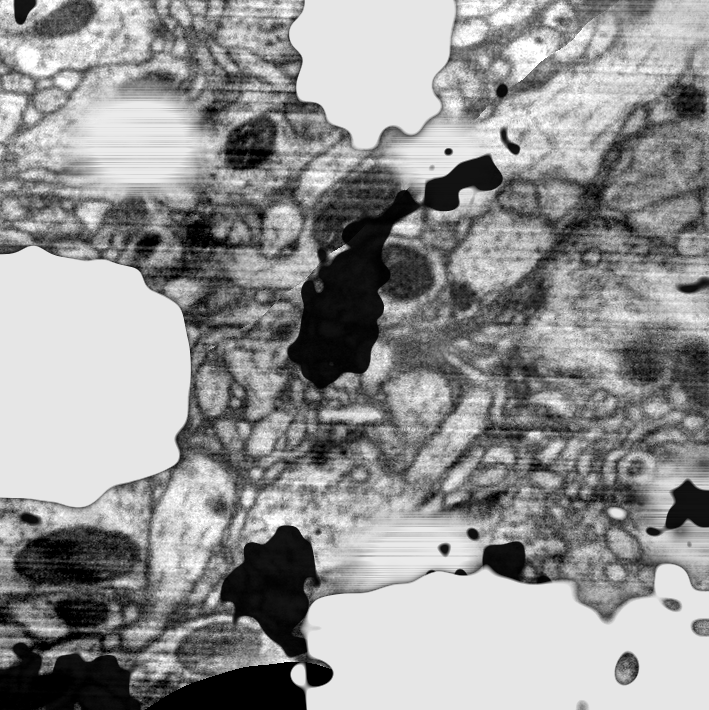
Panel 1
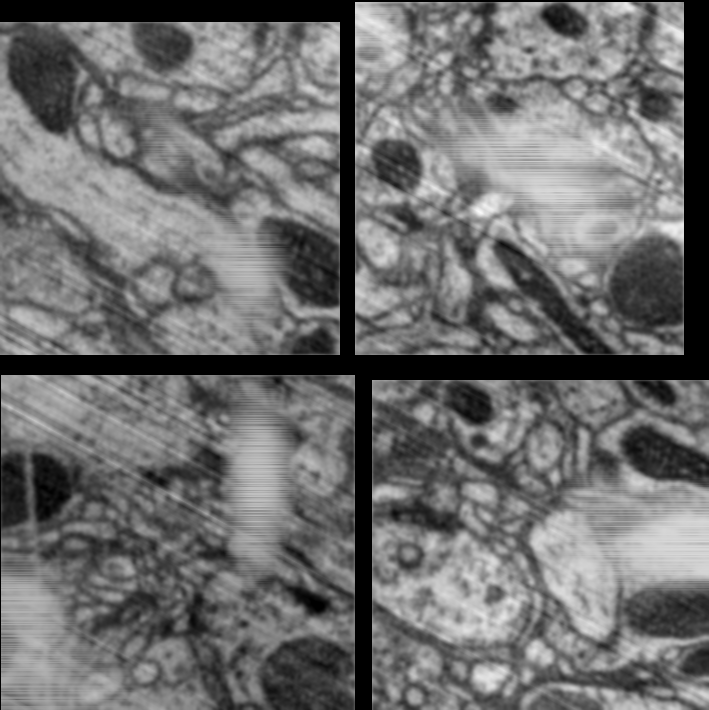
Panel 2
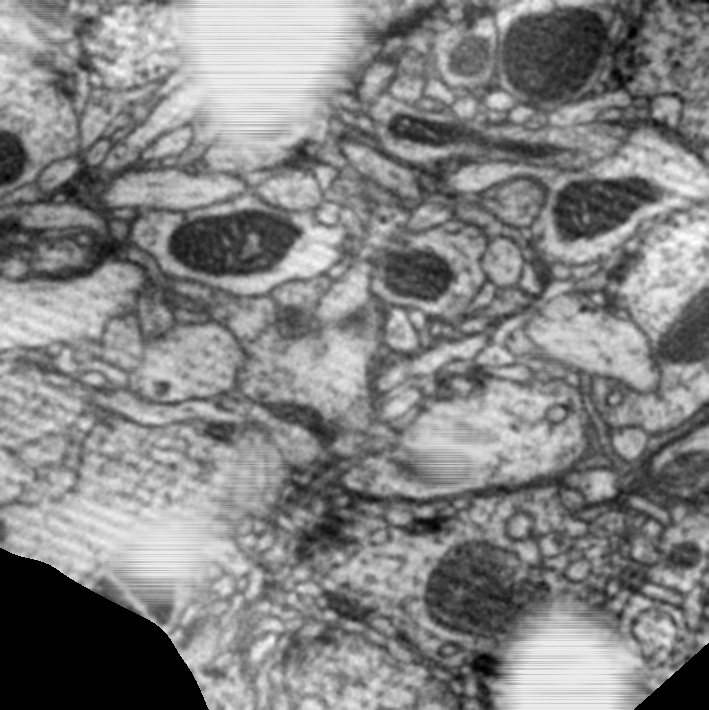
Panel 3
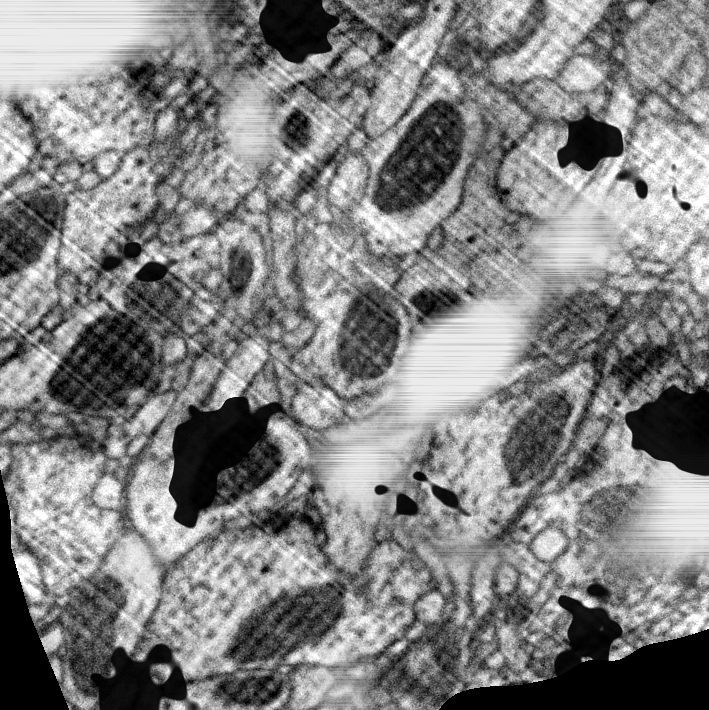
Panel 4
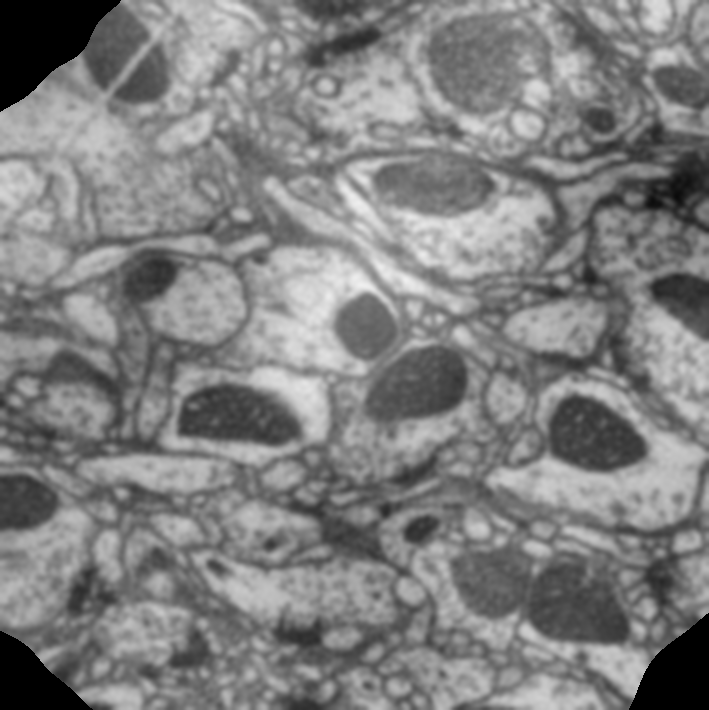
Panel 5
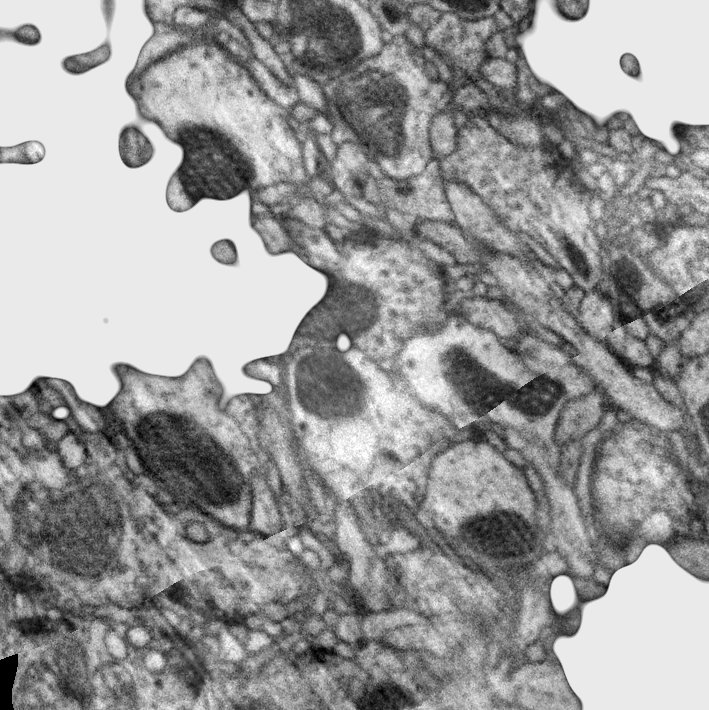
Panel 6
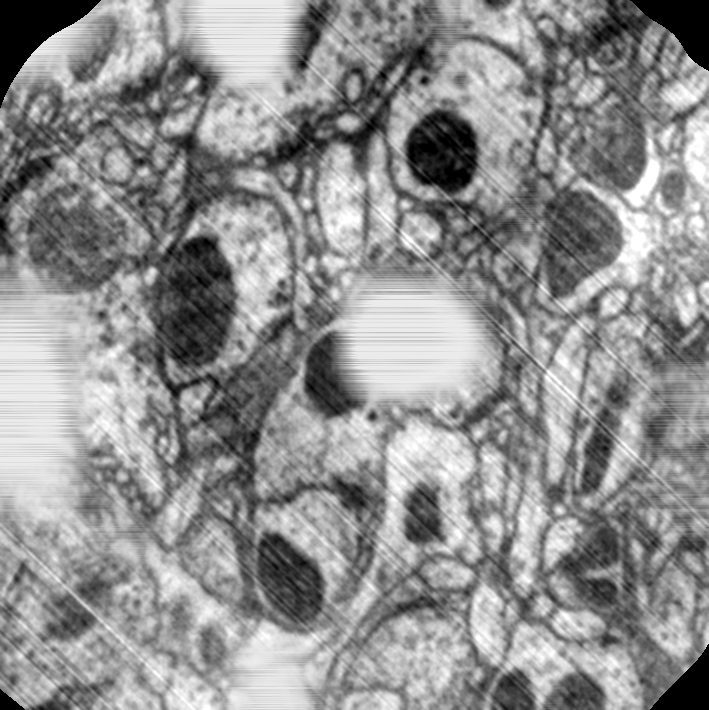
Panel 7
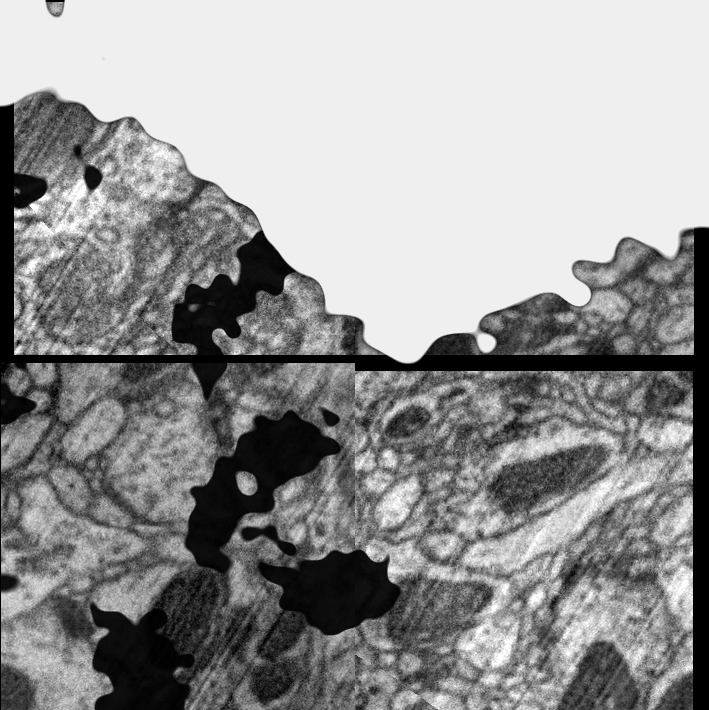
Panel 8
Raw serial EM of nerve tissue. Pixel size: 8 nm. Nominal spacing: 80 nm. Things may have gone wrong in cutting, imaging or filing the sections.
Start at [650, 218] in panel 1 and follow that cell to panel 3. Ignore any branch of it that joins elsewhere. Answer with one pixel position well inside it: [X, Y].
[44, 453]

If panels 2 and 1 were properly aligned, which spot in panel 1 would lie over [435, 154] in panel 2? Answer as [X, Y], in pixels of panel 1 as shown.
[214, 134]

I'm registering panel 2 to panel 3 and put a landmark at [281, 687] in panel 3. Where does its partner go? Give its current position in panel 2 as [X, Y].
[96, 643]

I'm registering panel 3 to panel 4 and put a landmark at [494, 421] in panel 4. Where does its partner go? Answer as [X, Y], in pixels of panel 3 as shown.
[433, 421]

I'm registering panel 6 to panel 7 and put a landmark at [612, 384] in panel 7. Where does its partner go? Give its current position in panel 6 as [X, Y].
[507, 175]

